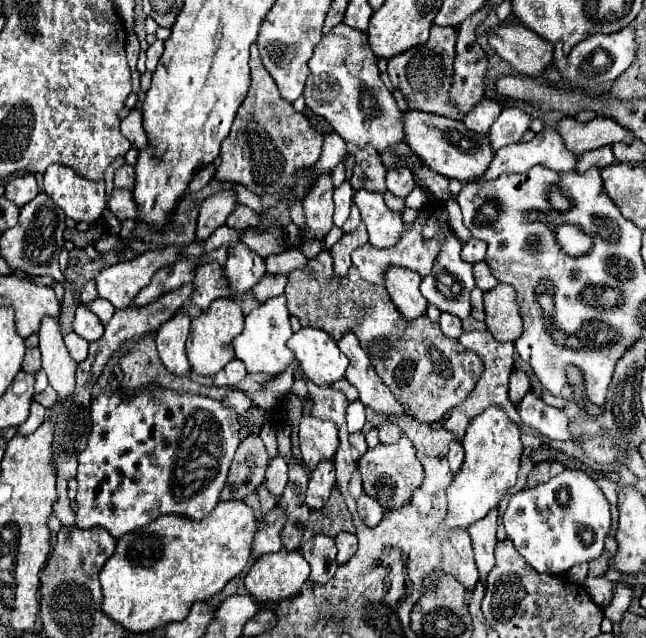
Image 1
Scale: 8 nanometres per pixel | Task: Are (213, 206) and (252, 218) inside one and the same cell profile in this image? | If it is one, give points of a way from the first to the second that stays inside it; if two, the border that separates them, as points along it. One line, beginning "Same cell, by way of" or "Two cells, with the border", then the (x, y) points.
Two cells, with the border (226, 224), (228, 215), (231, 215), (236, 210), (236, 207), (239, 204)

